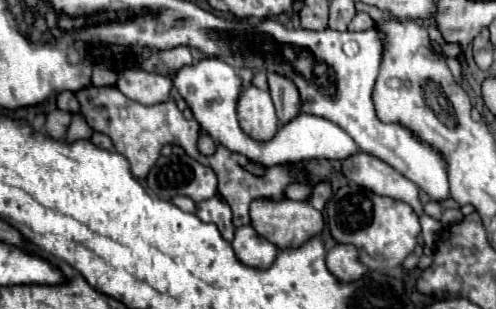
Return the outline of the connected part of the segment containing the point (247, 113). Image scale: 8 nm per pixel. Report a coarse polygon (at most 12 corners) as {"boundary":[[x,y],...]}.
{"boundary":[[246,86],[238,102],[242,130],[258,142],[278,132],[270,94]]}

